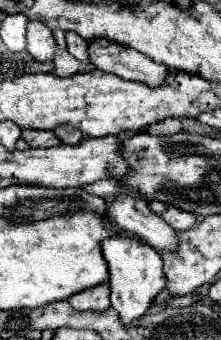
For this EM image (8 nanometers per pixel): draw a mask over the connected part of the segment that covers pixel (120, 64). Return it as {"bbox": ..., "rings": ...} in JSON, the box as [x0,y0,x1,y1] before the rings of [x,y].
{"bbox":[89,40,171,88],"rings":[[[91,40],[89,56],[91,64],[101,72],[111,72],[123,80],[141,82],[149,88],[165,86],[167,76],[171,74],[167,66],[153,62],[149,56],[109,40]]]}

